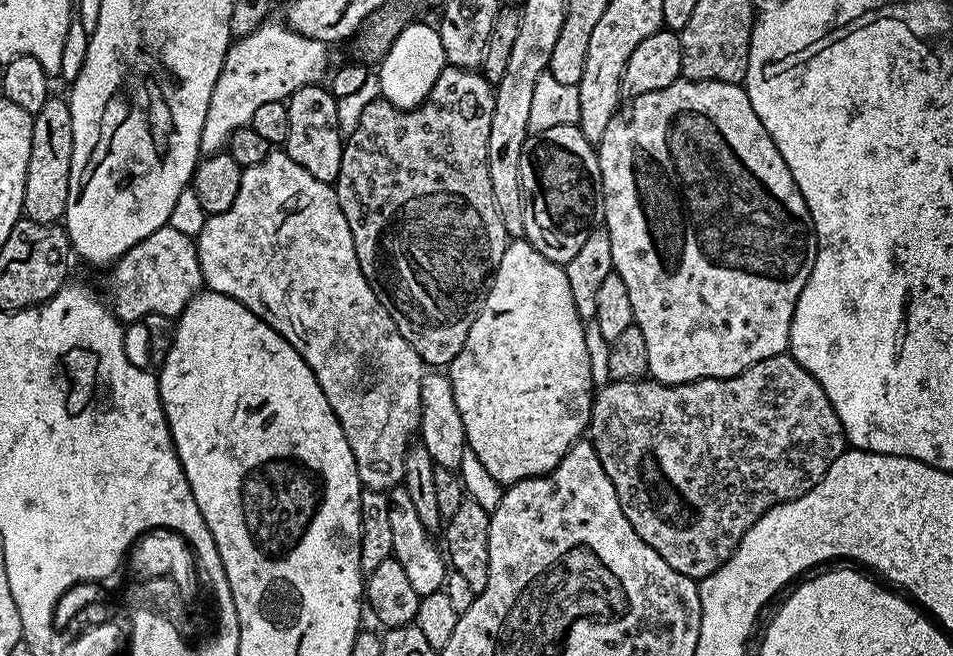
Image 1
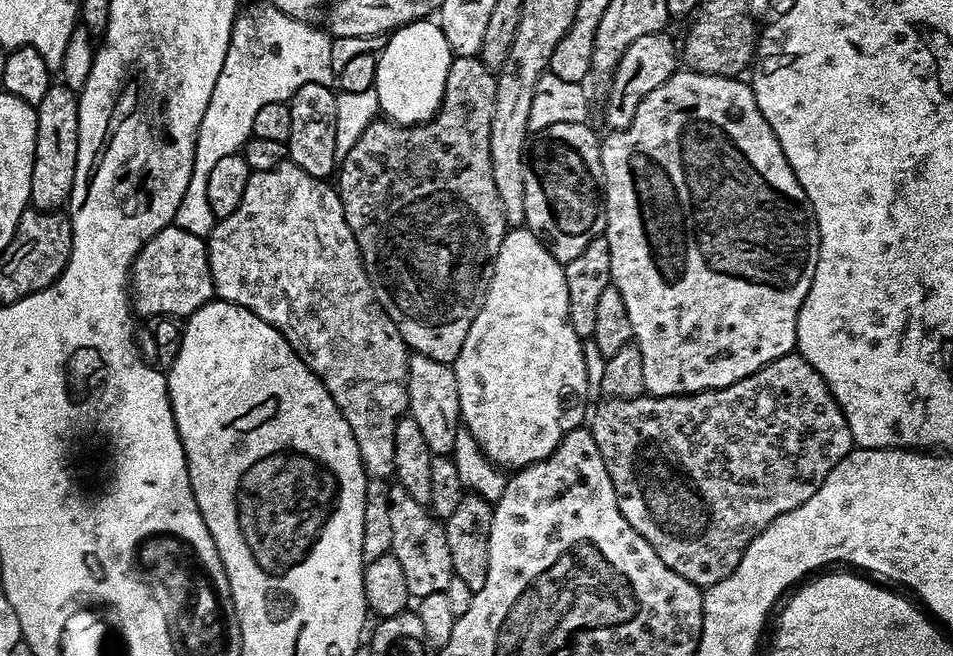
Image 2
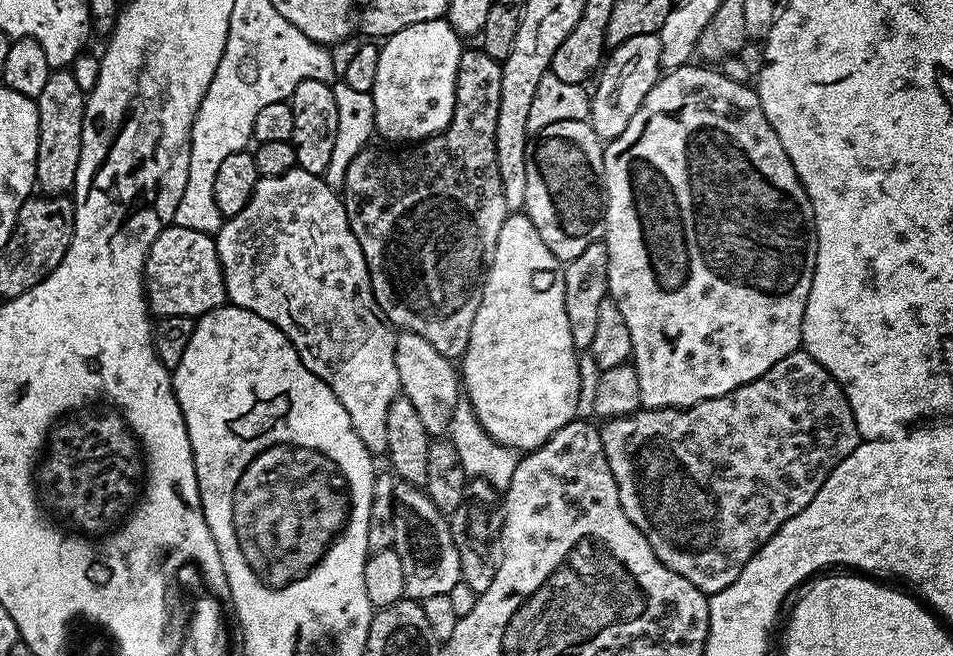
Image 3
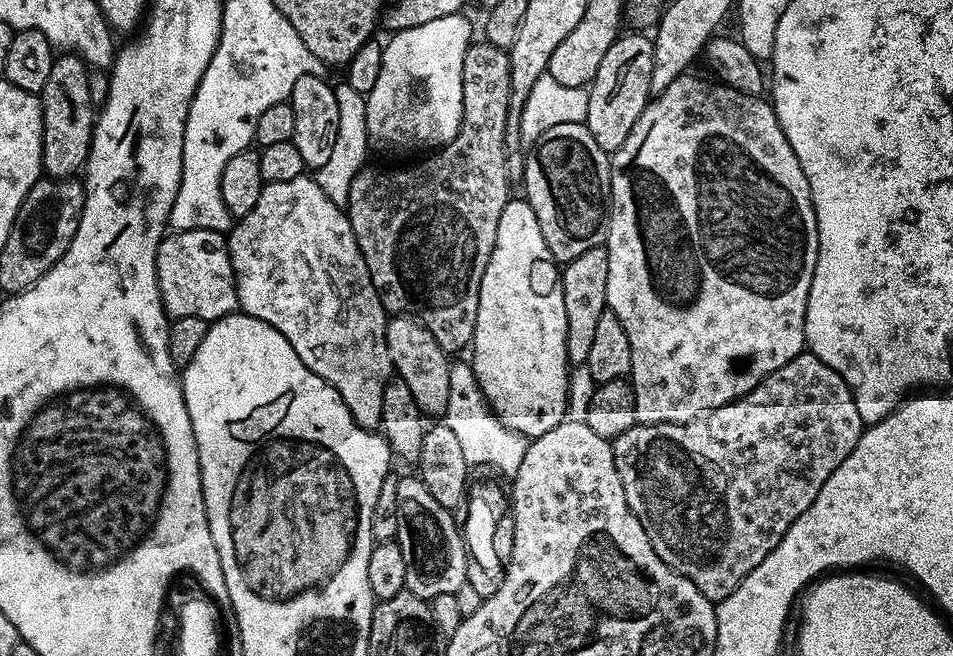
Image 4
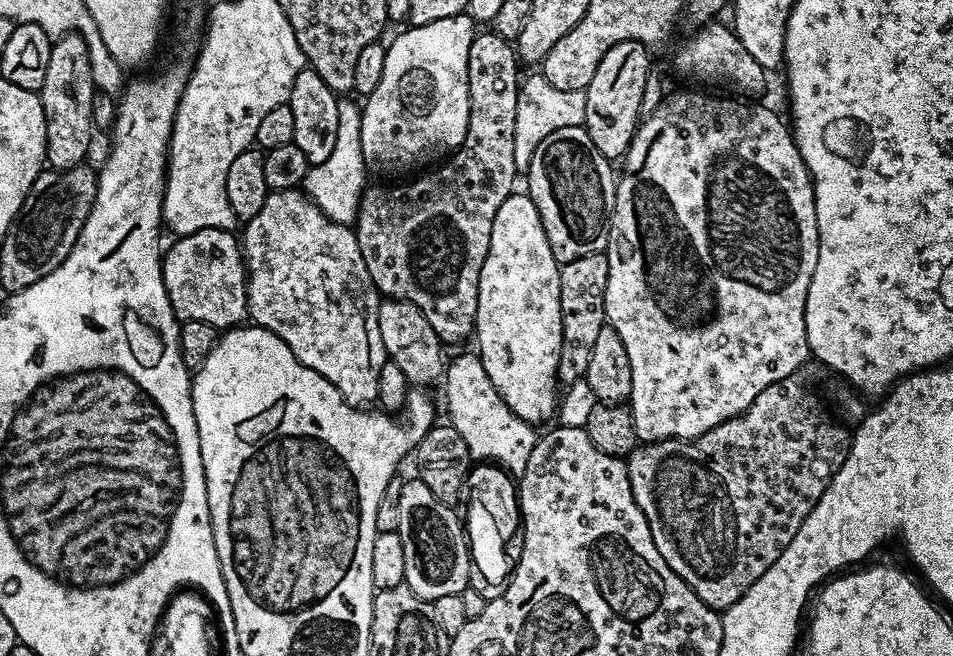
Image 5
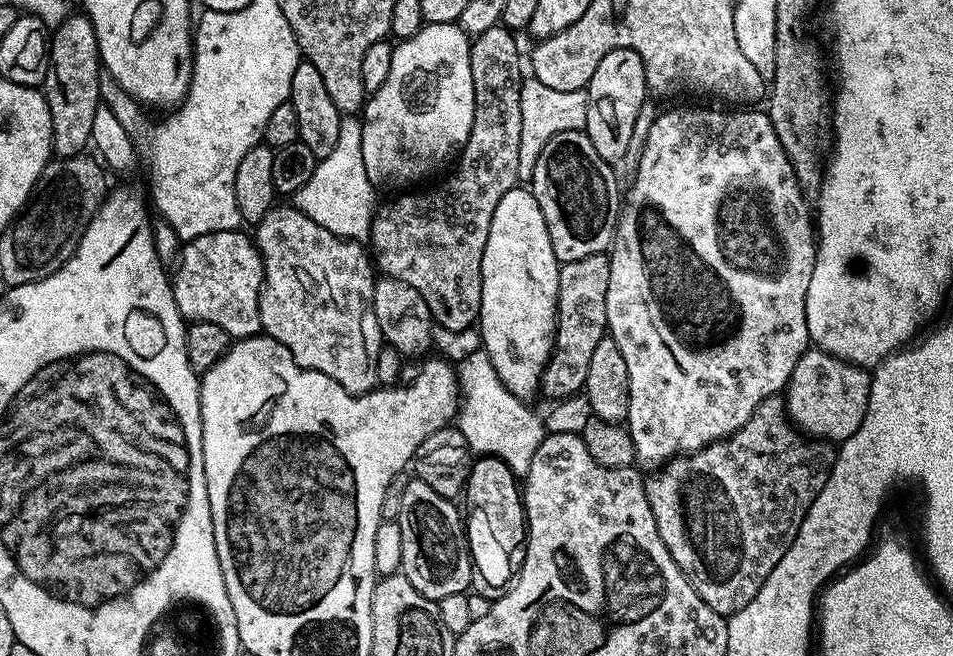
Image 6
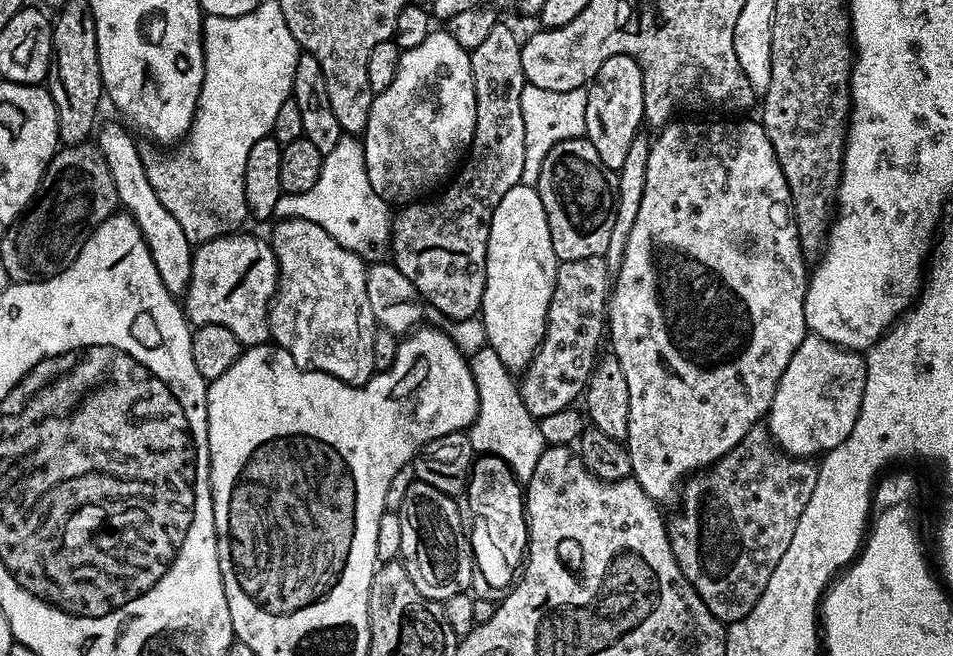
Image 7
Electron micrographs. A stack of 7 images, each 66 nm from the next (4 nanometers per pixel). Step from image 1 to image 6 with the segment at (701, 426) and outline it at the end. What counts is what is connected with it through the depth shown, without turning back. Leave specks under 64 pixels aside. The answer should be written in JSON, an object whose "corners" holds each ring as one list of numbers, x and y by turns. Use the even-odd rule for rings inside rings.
{"corners":[[777,394,762,401,754,410,754,414,750,414,747,422,734,434,706,446,700,452,673,456,667,464,659,470,653,471,656,473,652,477,649,475,645,479,644,490,646,498,650,502,650,510,654,510,654,522,658,526,658,534,662,538,662,542,666,542,666,550,670,550,670,558,674,558,678,570,682,570,682,574,690,582,690,586,694,586,698,598,702,598,702,602,706,602,706,606,710,606,710,610,714,610,725,618,735,616,756,597,758,590,774,570,774,566,778,566,778,562,782,562,784,559,786,550,790,550,790,546,814,502,814,498,818,498,822,486,826,486,828,475,832,472,832,463,835,461,836,452,831,443,809,438,797,431,792,421,788,419,785,397]]}

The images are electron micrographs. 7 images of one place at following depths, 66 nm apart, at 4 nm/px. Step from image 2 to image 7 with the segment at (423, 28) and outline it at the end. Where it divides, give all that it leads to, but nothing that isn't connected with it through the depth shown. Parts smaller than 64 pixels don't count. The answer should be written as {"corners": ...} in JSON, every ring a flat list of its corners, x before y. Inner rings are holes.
{"corners":[[432,30,424,42,401,51,394,82,372,97,362,143,366,170,378,182,381,198,412,202,424,194,419,192,434,187,439,180,447,181,471,148,475,125,469,49,458,46,448,31]]}

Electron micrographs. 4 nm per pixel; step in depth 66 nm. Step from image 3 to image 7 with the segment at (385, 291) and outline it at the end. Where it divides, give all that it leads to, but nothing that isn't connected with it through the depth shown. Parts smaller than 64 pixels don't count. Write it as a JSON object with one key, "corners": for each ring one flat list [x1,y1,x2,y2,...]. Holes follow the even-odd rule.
{"corners":[[498,22,494,30,490,30,490,35,477,48,471,49,476,125,466,159,447,185,449,188,437,200,421,199,419,202,405,203,401,207,404,209,392,217,391,263,402,270,410,282,414,282,429,309,437,308,452,322,473,319,480,311,486,286,486,246,492,215,498,202,502,202,502,194,520,183,522,162,526,162,526,126,522,122,522,90,526,81,522,70,521,43,521,37,512,33,510,25]]}

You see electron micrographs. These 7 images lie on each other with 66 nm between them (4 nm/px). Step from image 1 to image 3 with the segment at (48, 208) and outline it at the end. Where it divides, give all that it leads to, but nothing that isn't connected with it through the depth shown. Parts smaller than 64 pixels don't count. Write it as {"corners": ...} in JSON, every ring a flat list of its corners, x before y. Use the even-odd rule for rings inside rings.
{"corners":[[53,70,46,78,46,87,42,94,35,97,38,106,38,158,36,159,36,188,46,196,63,196,71,193,76,186,76,175,78,174,78,158,82,154,82,122,84,121,84,101,86,99,85,89,80,89,80,80,72,73,72,70]]}

